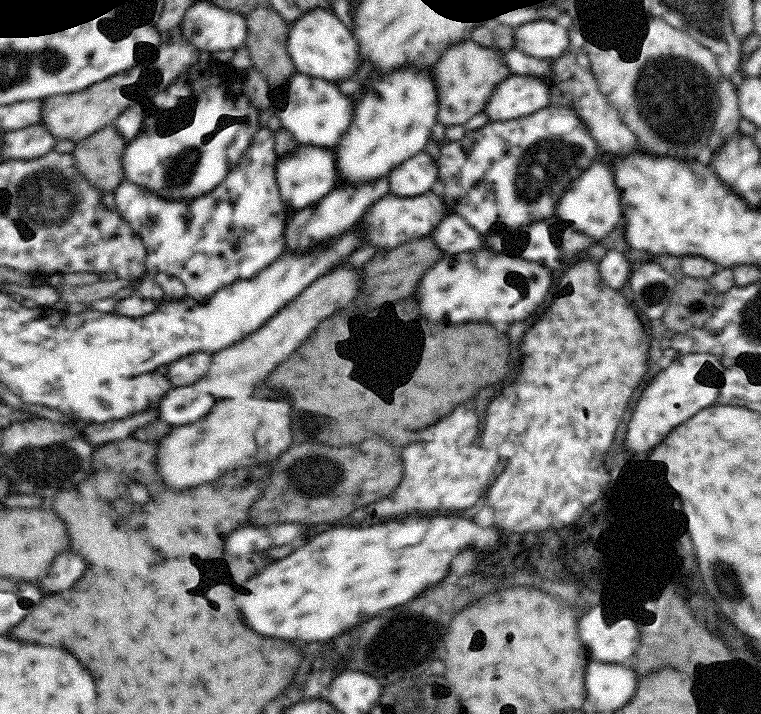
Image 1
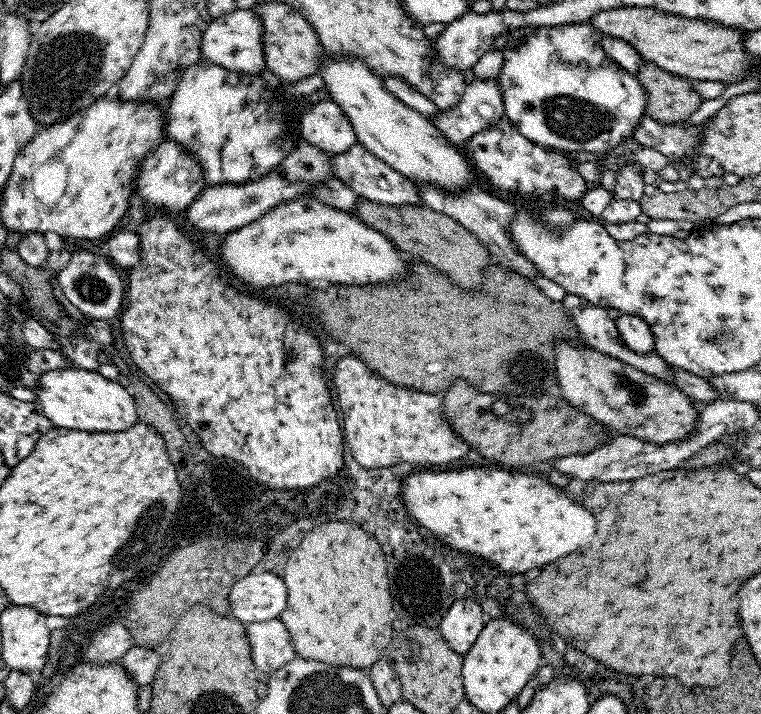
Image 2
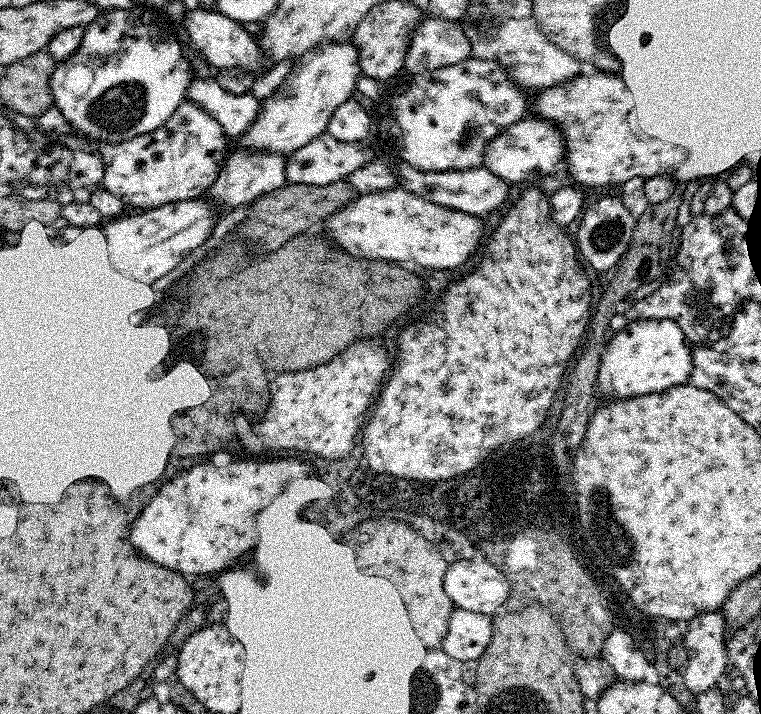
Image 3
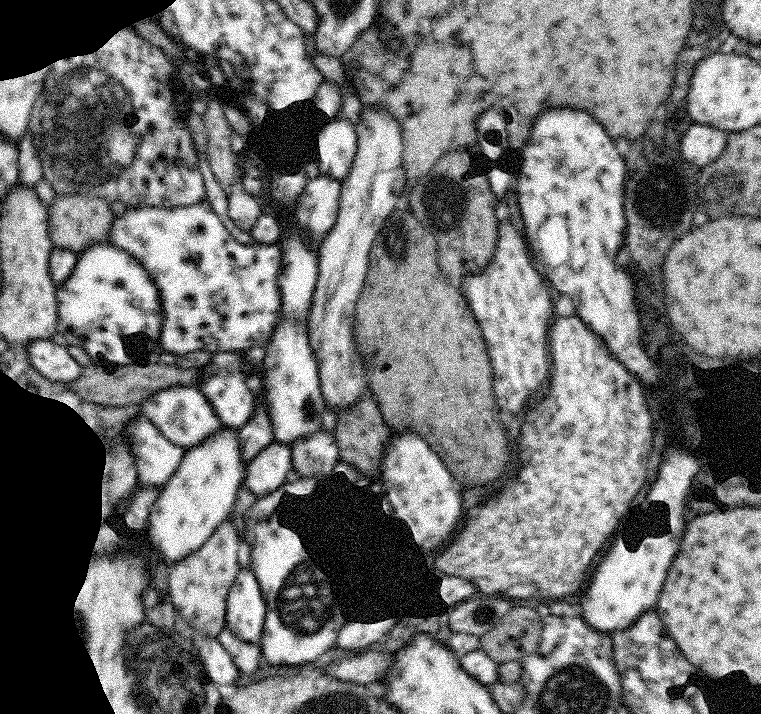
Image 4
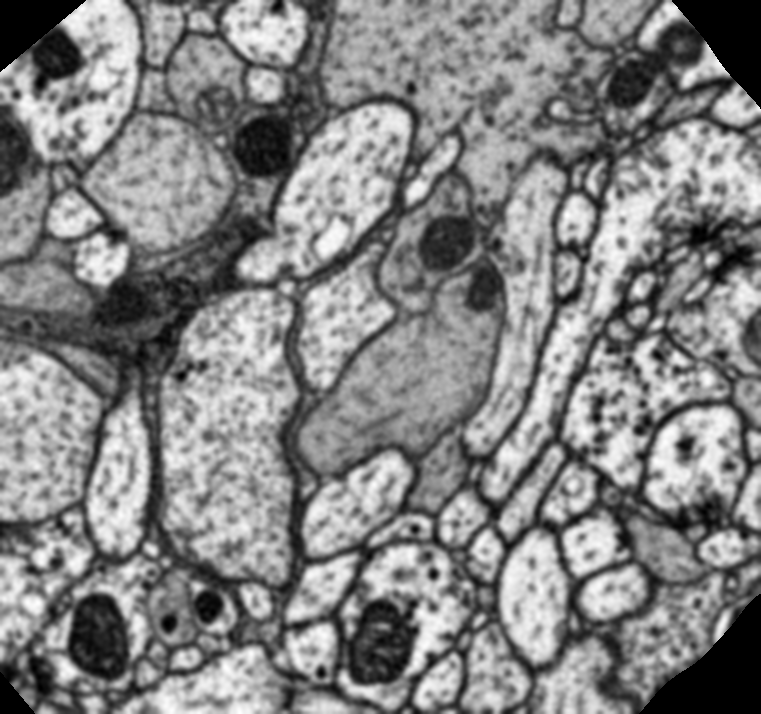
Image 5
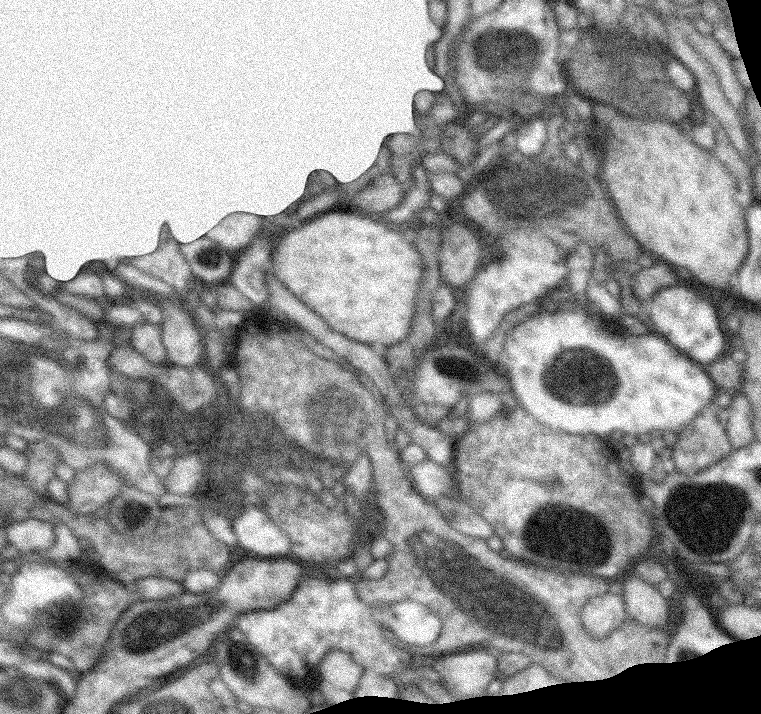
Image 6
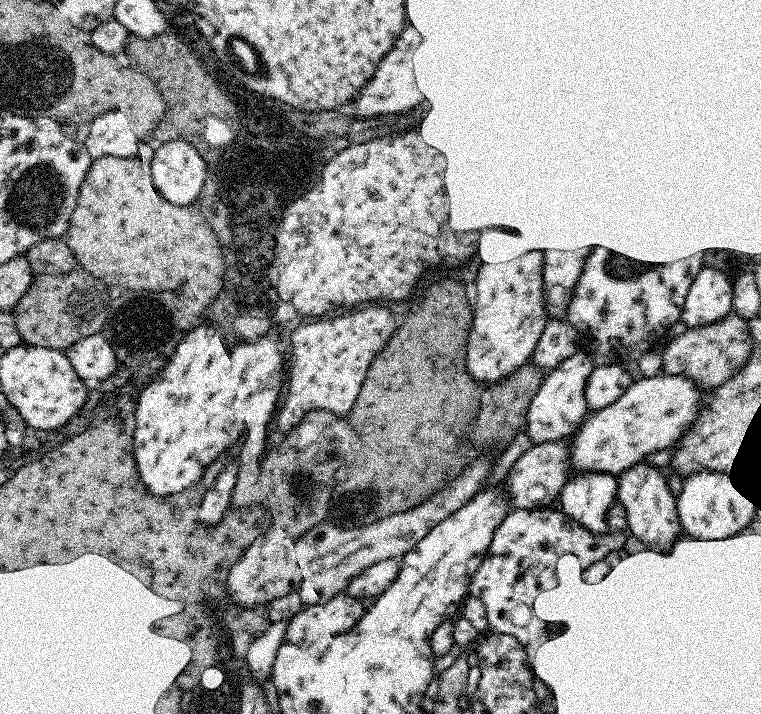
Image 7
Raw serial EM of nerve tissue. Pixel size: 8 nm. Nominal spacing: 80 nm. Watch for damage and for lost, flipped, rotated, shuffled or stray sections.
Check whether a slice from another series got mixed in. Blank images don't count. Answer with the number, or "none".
6

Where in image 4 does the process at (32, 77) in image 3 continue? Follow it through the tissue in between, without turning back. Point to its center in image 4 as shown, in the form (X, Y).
(74, 224)

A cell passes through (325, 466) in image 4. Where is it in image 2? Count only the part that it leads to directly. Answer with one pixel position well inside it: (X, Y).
(373, 179)

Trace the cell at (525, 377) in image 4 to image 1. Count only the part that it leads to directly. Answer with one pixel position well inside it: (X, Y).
(451, 474)

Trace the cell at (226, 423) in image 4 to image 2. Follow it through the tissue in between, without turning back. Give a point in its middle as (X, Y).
(482, 104)

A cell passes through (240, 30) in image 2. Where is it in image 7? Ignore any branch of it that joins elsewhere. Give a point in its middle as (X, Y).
(710, 295)

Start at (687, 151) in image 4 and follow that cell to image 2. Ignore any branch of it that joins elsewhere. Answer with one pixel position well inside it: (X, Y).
(461, 625)

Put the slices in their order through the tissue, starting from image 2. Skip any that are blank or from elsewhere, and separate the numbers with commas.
2, 3, 7, 1, 5, 4

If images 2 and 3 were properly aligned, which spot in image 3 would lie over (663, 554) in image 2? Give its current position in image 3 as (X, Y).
(56, 584)

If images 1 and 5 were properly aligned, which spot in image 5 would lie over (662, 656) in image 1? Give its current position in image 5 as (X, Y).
(49, 270)

